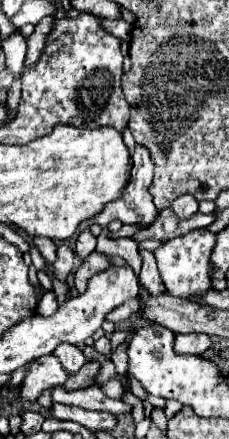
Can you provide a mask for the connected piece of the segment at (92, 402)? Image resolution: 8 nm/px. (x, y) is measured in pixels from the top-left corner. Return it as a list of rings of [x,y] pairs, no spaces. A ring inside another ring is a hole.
[[[96,384],[88,388],[80,388],[80,390],[66,390],[64,386],[54,386],[50,392],[52,392],[54,402],[66,404],[66,406],[80,406],[84,410],[100,410],[100,412],[110,412],[110,414],[130,412],[128,404],[124,404],[122,400],[108,398]]]

